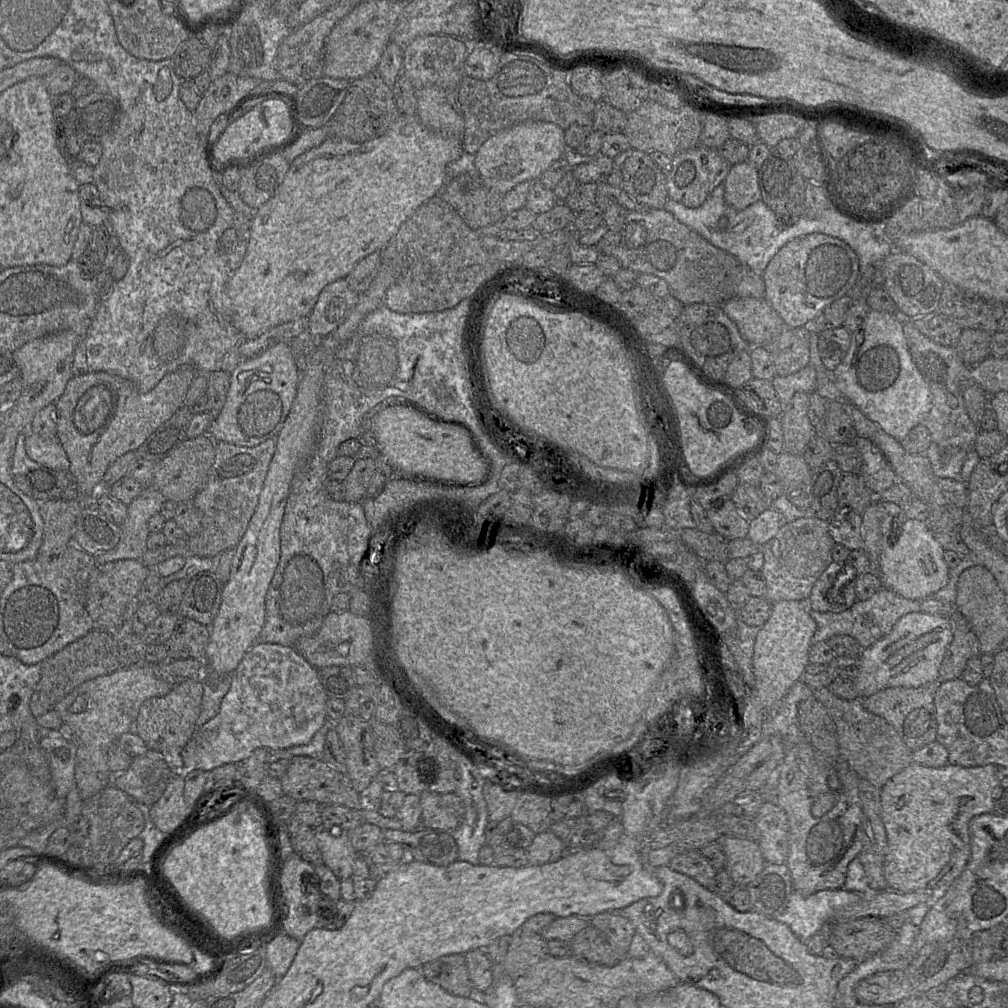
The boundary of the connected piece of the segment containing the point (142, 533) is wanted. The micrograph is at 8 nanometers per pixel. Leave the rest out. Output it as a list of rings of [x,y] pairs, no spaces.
[[[153,486],[144,489],[129,505],[127,517],[121,525],[121,537],[118,544],[98,556],[97,564],[104,564],[121,559],[141,560],[147,550],[149,536],[148,521],[159,513],[166,498]]]

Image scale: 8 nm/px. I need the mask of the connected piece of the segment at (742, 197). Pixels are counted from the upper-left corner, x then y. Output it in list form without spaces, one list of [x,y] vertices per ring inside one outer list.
[[[749,161],[732,165],[723,184],[725,201],[736,210],[743,210],[761,199],[758,169]]]

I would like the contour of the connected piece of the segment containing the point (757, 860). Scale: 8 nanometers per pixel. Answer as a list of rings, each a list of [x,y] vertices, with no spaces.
[[[723,836],[720,843],[726,856],[726,871],[735,885],[746,887],[767,864],[757,841]]]

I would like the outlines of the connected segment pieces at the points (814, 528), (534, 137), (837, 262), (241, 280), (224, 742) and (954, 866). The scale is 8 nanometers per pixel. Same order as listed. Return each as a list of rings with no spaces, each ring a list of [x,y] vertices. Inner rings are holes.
[[[804,517],[783,523],[777,534],[761,547],[764,556],[761,570],[765,580],[764,598],[770,604],[791,600],[806,601],[815,582],[833,562],[831,551],[835,544],[828,521]]]
[[[524,121],[496,133],[475,154],[480,181],[498,195],[506,194],[522,182],[536,182],[554,162],[568,154],[564,134],[561,127],[545,121]]]
[[[810,233],[787,242],[762,274],[765,300],[789,327],[809,327],[819,313],[845,296],[859,277],[859,259],[844,241],[823,233]]]
[[[400,114],[390,128],[380,137],[363,143],[329,136],[319,146],[296,157],[274,196],[253,212],[247,237],[245,257],[227,283],[227,294],[232,304],[232,324],[244,339],[255,339],[280,324],[308,317],[322,289],[339,279],[345,279],[355,265],[375,251],[381,251],[396,235],[400,226],[431,197],[440,193],[447,183],[447,167],[464,152],[461,138],[448,137],[424,126],[417,115]]]
[[[257,641],[244,655],[232,674],[232,683],[224,696],[218,714],[199,727],[172,761],[177,771],[209,772],[225,764],[238,764],[258,748],[287,749],[308,744],[326,723],[326,695],[318,669],[312,666],[294,647]]]
[[[910,763],[880,789],[881,818],[887,835],[883,865],[887,890],[930,892],[935,899],[962,874],[971,856],[969,822],[977,815],[993,813],[1002,776],[994,765],[963,767],[947,763],[939,768]]]

